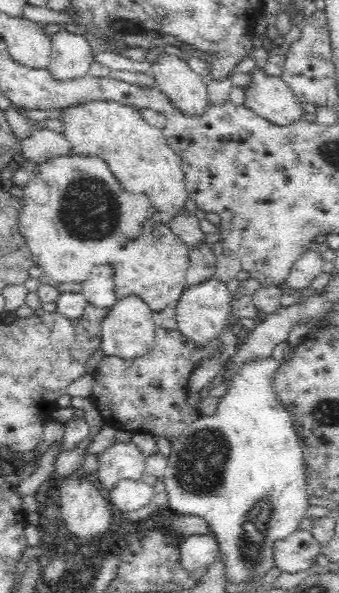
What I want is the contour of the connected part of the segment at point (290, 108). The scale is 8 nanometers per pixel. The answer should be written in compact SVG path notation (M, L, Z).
M257 66L250 74L253 79L244 89L248 109L274 125L290 125L302 119L305 106L280 76L267 76Z

